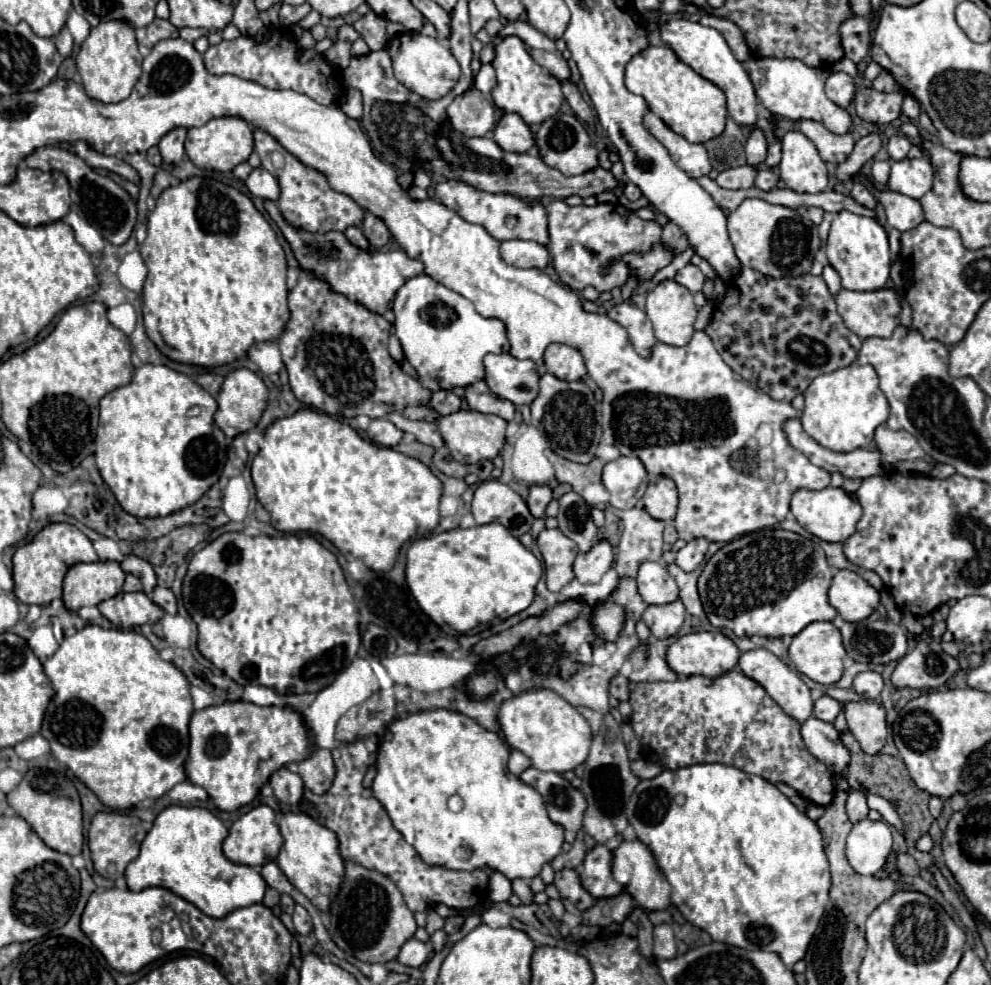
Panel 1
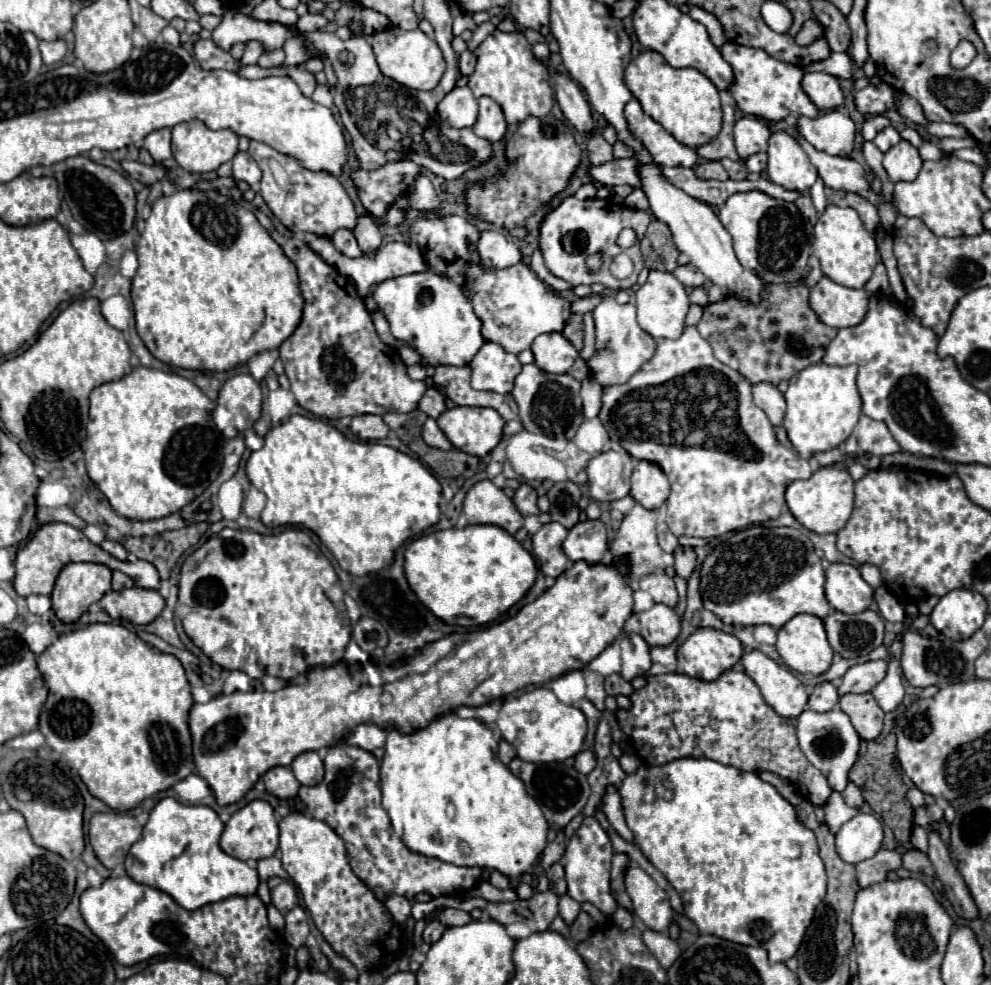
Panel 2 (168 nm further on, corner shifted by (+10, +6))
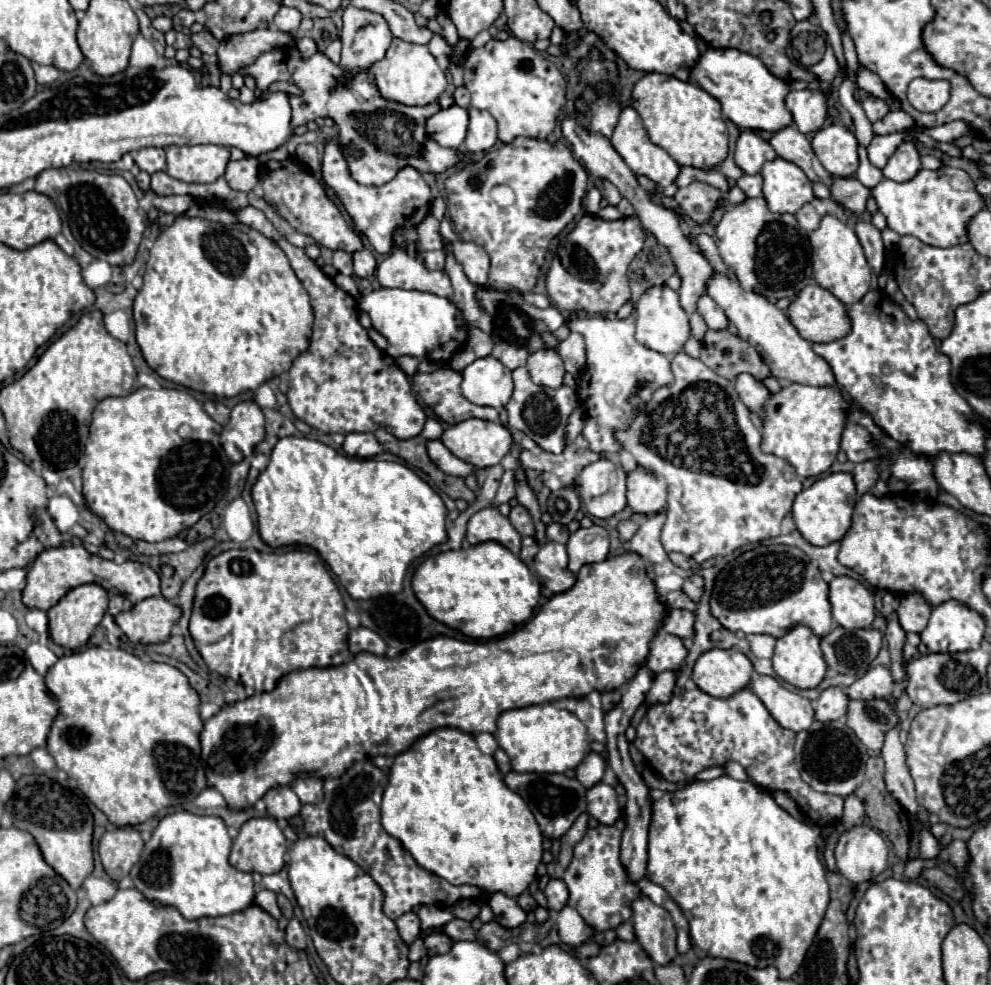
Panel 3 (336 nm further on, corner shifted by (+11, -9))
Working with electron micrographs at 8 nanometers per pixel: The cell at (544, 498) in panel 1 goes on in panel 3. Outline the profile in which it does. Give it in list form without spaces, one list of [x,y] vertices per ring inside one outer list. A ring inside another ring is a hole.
[[[514,506],[512,512],[510,512],[510,522],[512,526],[522,534],[522,536],[534,536],[536,534],[536,528],[534,528],[534,520],[530,516],[530,512],[524,508],[524,506]]]

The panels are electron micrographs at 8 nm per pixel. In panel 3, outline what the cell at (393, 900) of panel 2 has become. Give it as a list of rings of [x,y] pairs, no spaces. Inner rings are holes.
[[[406,912],[404,916],[400,916],[396,920],[396,928],[398,928],[400,938],[406,944],[412,944],[414,938],[420,934],[420,920],[418,920],[418,916],[414,912]]]

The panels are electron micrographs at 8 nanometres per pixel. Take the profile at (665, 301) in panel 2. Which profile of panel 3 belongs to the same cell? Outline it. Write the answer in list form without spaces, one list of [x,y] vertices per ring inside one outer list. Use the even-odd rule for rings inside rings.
[[[666,284],[648,288],[648,292],[644,292],[644,296],[640,296],[636,304],[636,340],[650,350],[656,350],[666,356],[674,356],[682,350],[688,336],[690,336],[688,314],[680,306],[678,292]]]

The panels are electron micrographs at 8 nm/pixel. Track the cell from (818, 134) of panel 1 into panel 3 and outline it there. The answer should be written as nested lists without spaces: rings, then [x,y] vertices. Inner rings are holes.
[[[830,124],[812,138],[812,150],[822,166],[836,178],[848,178],[858,168],[858,142],[846,126]]]

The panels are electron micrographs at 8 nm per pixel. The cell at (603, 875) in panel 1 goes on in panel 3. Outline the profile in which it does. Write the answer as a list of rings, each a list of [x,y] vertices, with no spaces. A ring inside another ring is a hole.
[[[620,818],[614,826],[598,826],[590,828],[584,838],[574,848],[574,858],[570,866],[564,872],[564,882],[570,892],[568,906],[578,910],[578,914],[584,918],[586,924],[590,924],[594,930],[614,930],[624,920],[630,918],[630,902],[640,896],[640,890],[636,884],[632,884],[626,876],[624,866],[620,864],[620,836],[622,836],[624,820]]]

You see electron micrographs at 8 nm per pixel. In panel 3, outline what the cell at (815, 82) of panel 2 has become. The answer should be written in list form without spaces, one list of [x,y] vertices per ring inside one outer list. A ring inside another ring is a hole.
[[[792,90],[786,96],[786,106],[792,112],[794,124],[802,134],[820,130],[824,120],[828,118],[828,100],[822,90]]]

